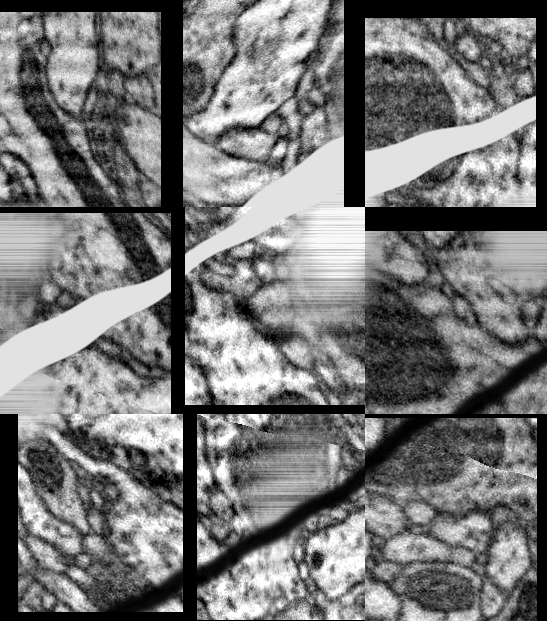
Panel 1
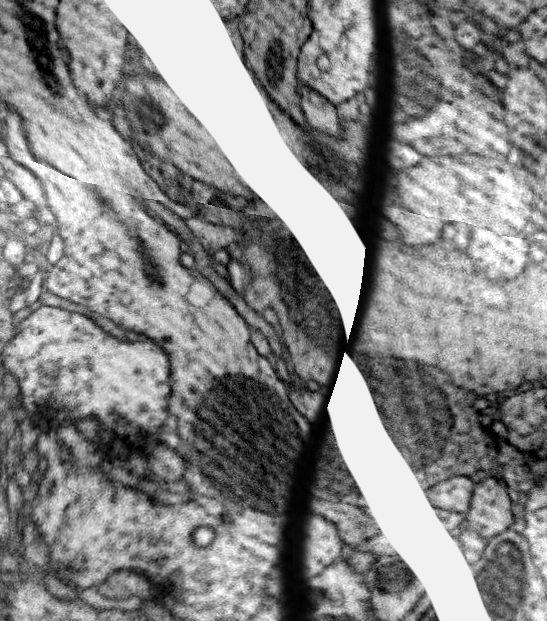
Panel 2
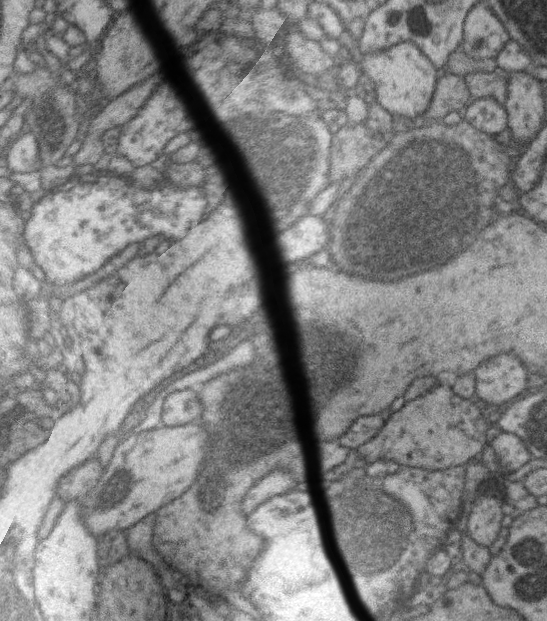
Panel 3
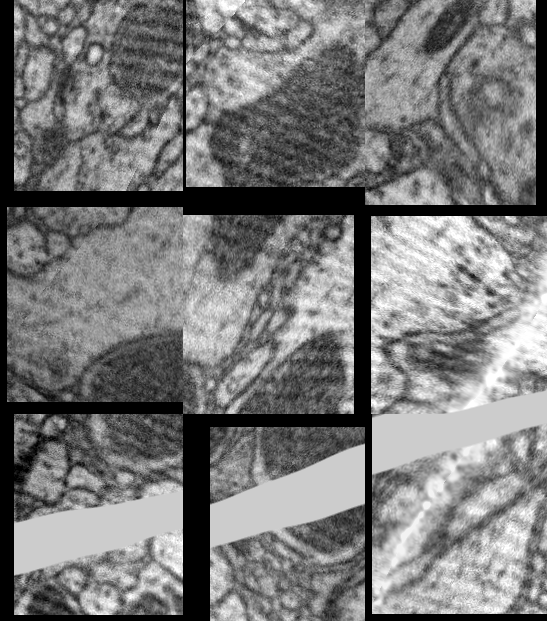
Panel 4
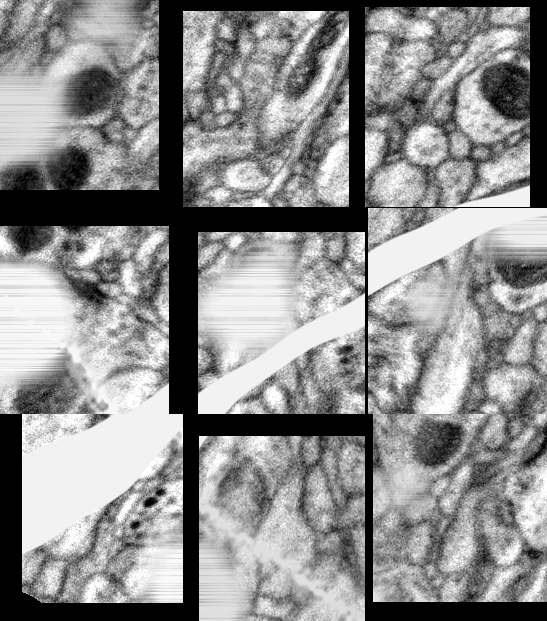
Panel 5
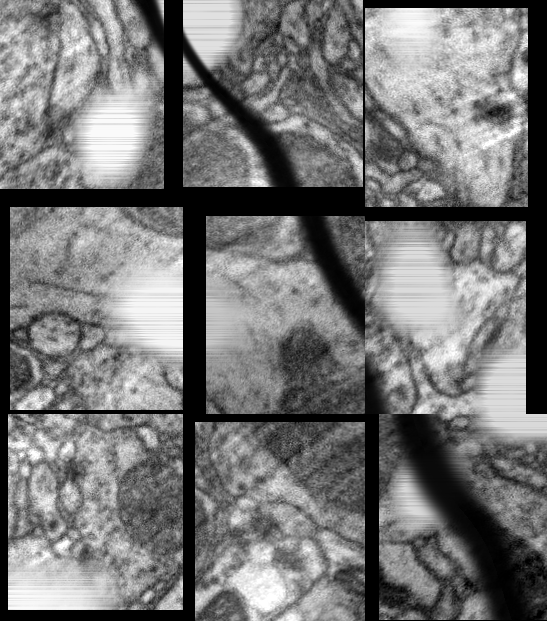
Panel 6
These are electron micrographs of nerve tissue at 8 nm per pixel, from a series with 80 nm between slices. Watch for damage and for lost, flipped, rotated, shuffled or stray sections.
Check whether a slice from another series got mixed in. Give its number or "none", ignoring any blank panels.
5

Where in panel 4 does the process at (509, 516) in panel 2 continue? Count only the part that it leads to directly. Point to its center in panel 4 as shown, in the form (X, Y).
(44, 481)

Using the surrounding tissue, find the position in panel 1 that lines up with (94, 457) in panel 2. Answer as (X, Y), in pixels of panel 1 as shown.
(154, 478)

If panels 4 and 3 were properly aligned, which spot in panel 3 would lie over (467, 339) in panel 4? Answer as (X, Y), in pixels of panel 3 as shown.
(124, 245)

